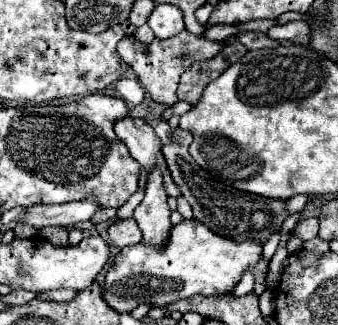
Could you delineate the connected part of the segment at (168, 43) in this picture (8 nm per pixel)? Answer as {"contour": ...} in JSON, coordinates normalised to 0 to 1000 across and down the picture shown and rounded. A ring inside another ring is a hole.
{"contour":[[[541,92],[536,105],[494,117],[494,123],[453,123],[447,135],[417,135],[411,123],[399,123],[393,111],[370,111],[352,135],[346,135],[346,166],[358,172],[358,185],[370,185],[405,246],[417,252],[417,265],[447,289],[447,302],[470,320],[506,326],[524,314],[524,258],[530,258],[530,234],[571,197],[589,185],[624,185],[630,172],[642,172],[660,148],[660,129],[636,129],[601,111],[571,111],[553,92]]]}

